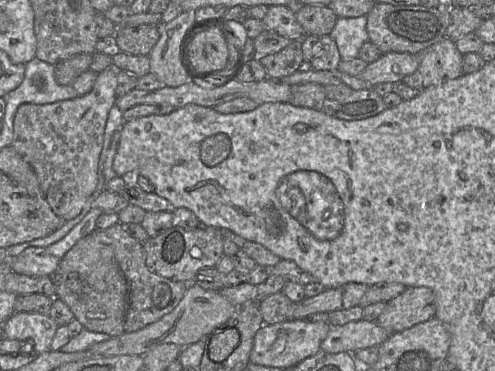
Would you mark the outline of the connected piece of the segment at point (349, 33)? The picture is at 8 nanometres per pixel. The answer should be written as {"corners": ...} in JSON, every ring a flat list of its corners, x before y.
{"corners":[[367,16,338,17,329,36,337,45,341,61,351,61,357,58,361,46,369,41]]}

